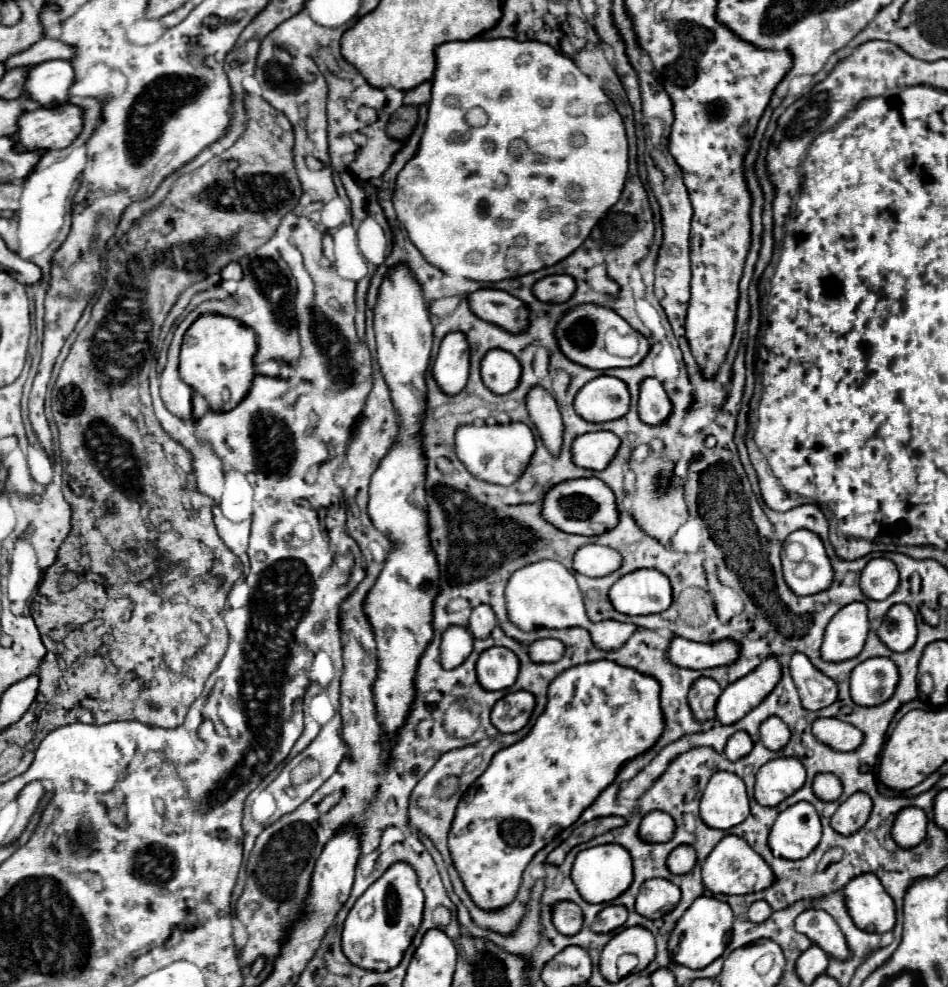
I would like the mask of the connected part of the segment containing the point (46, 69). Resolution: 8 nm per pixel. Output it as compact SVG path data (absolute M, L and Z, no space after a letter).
M52 59L34 65L24 81L24 95L36 101L40 107L64 105L68 89L74 83L74 69L68 61Z

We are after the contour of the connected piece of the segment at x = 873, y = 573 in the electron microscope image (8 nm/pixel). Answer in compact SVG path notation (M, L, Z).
M870 559L860 575L860 589L868 599L882 601L898 587L898 569L890 559Z

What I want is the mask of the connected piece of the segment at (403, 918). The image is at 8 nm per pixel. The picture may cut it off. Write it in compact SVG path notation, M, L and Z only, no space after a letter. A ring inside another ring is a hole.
M404 861L390 865L390 869L386 869L386 873L378 881L374 881L374 885L370 885L370 889L366 889L366 893L362 893L362 897L358 897L358 901L350 909L342 929L344 955L354 965L372 971L388 971L396 967L420 927L422 909L424 893L418 887L418 873ZM366 905L370 905L374 911L368 919L362 919L360 911Z

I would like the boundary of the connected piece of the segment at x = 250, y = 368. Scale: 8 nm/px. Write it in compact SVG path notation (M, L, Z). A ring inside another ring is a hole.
M202 313L184 333L180 347L180 377L192 389L202 393L214 411L226 411L236 407L248 393L254 379L254 353L256 353L256 335L248 325L242 325L234 317L218 315L218 313Z

